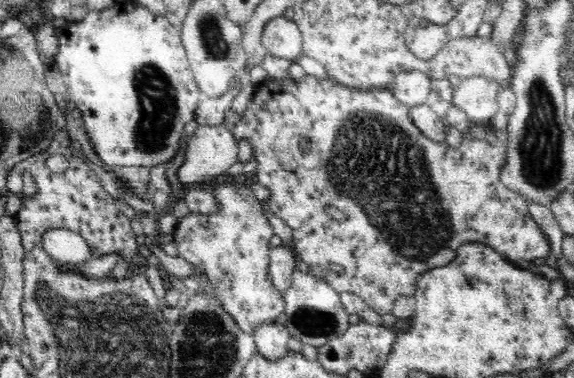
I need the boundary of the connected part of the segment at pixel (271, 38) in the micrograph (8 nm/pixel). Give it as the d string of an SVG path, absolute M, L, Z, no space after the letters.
M276 16L268 20L260 41L272 56L293 62L302 55L303 36L293 19Z

